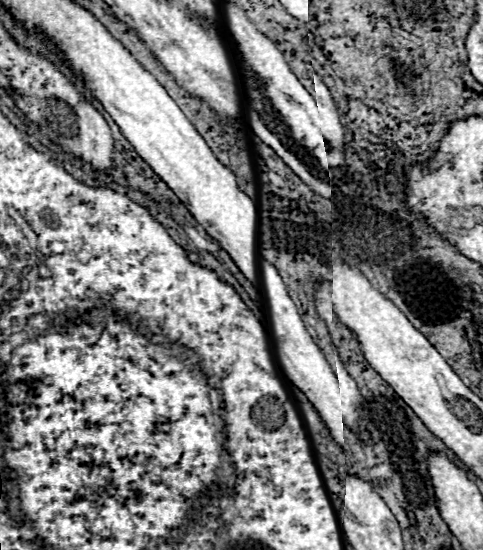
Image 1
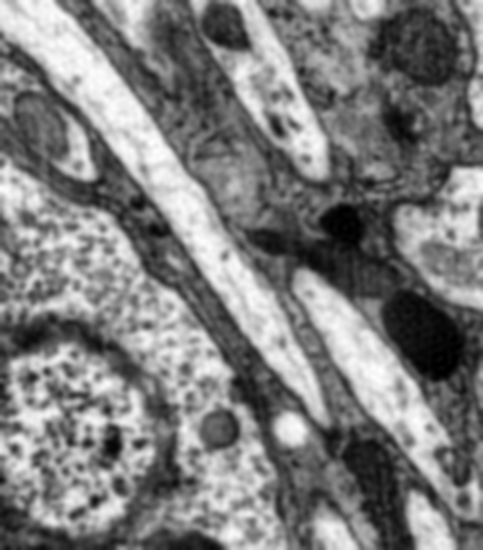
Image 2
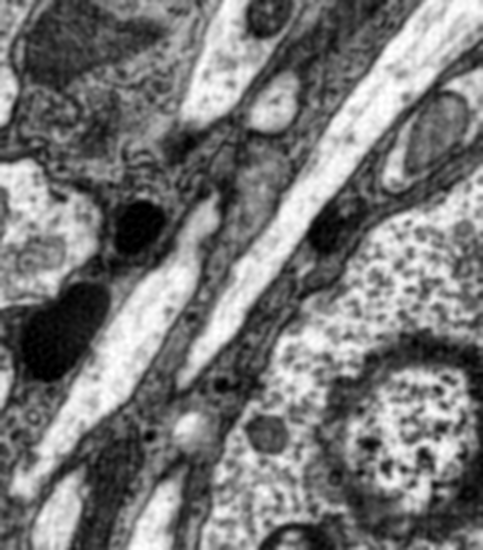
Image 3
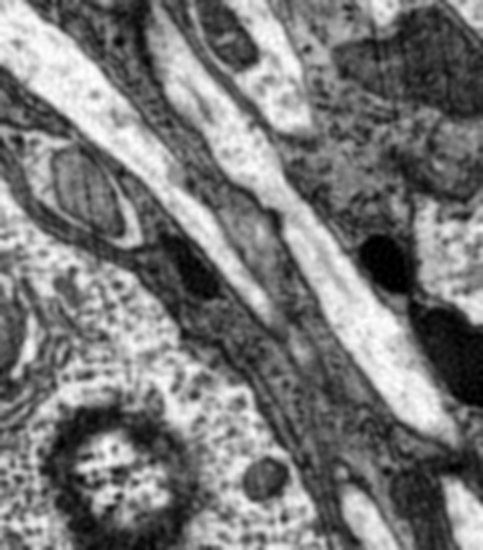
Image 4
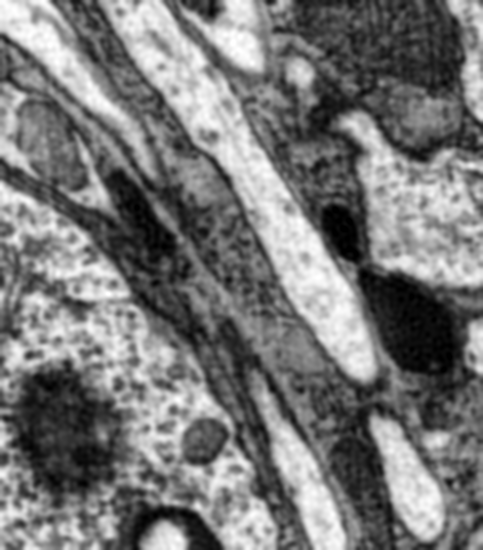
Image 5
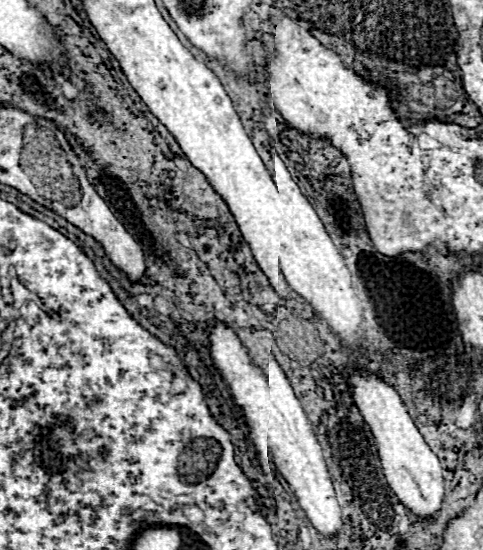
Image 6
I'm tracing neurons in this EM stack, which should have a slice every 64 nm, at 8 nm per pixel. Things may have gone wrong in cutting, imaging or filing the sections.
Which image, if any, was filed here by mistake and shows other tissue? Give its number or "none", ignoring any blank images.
none

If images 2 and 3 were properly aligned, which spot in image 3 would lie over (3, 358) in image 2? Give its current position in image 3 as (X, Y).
(479, 358)

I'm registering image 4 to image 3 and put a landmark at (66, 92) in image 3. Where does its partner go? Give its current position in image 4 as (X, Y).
(449, 122)

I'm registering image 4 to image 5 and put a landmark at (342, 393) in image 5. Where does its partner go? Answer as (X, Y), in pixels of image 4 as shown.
(394, 427)

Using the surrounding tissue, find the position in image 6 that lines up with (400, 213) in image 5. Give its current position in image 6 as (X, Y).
(400, 195)

